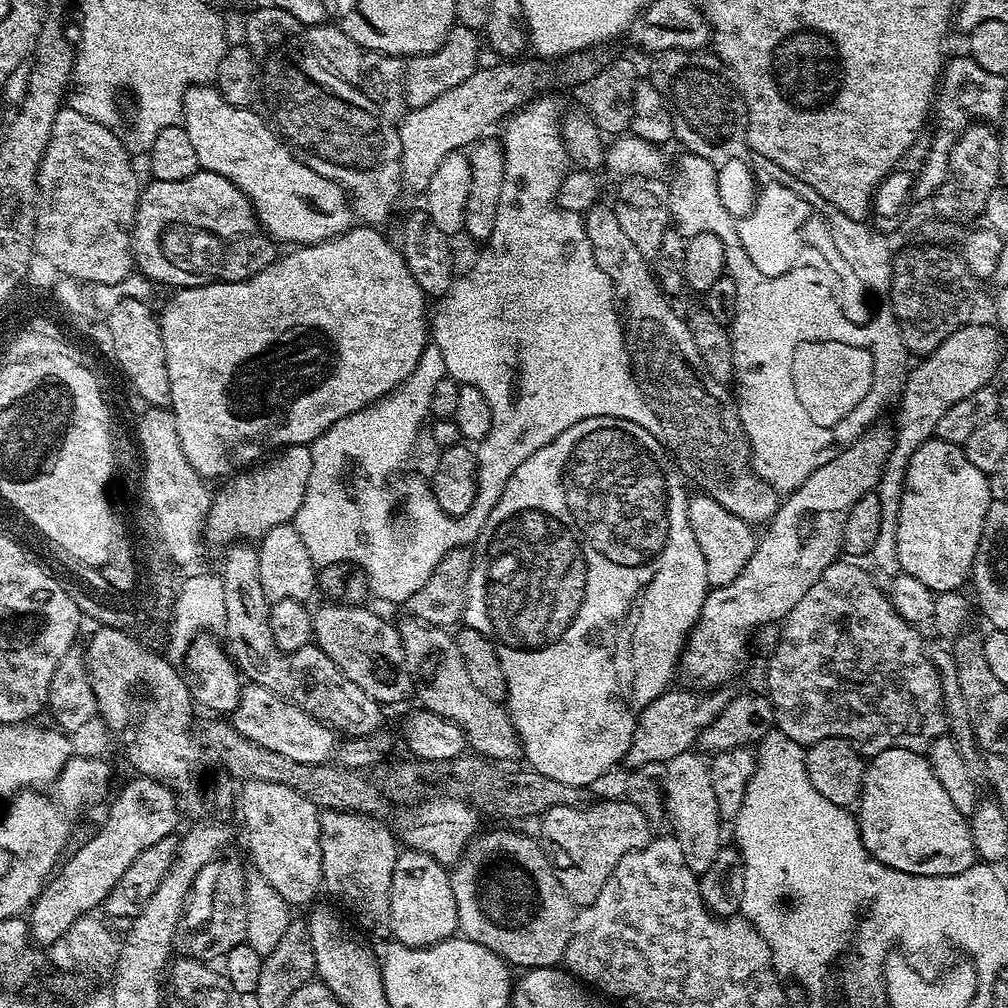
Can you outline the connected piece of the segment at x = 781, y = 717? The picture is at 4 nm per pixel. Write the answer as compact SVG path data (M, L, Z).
M840 558L836 563L826 566L818 582L814 582L814 586L806 590L802 602L798 602L798 606L794 606L794 610L790 610L790 614L782 621L778 650L774 650L774 654L766 662L766 668L768 668L766 695L768 701L774 706L775 727L782 734L786 734L786 738L805 746L818 742L822 738L842 738L856 745L868 758L891 748L905 748L911 752L920 752L927 749L928 745L934 742L934 738L945 735L948 727L948 717L944 715L944 695L940 685L940 675L932 665L929 649L927 647L924 649L924 640L920 637L921 629L907 624L889 603L885 589L877 583L873 573L867 567L859 568L856 564L859 563Z

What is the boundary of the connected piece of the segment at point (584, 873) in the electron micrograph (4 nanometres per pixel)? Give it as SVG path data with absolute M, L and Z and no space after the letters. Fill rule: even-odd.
M627 798L619 799L604 800L601 804L592 802L579 808L554 806L554 810L544 813L539 821L541 824L538 839L544 846L548 860L556 867L558 882L562 882L562 890L566 890L570 902L575 904L577 909L590 906L594 898L598 898L602 886L606 886L606 878L610 878L614 866L618 866L618 862L626 858L626 854L646 847L654 839L653 825L649 824L642 810L638 810L638 806L634 806Z

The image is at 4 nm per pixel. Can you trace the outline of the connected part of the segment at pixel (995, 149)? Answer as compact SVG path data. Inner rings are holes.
M988 122L972 124L956 139L954 150L950 150L948 177L932 197L934 214L948 222L979 217L986 206L988 195L1000 183L1000 138L997 129Z

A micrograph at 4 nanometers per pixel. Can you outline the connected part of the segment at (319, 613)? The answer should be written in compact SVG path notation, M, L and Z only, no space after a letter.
M328 603L332 604L324 604L320 609L317 607L312 614L312 635L316 647L324 651L326 658L330 658L330 662L334 662L334 666L338 666L338 670L342 670L342 674L350 678L350 682L362 686L362 690L366 690L366 694L370 694L370 698L374 698L381 706L400 704L407 696L411 697L414 689L410 674L406 670L399 627L395 623L387 624L378 613L371 612L367 606L361 606L359 603Z

